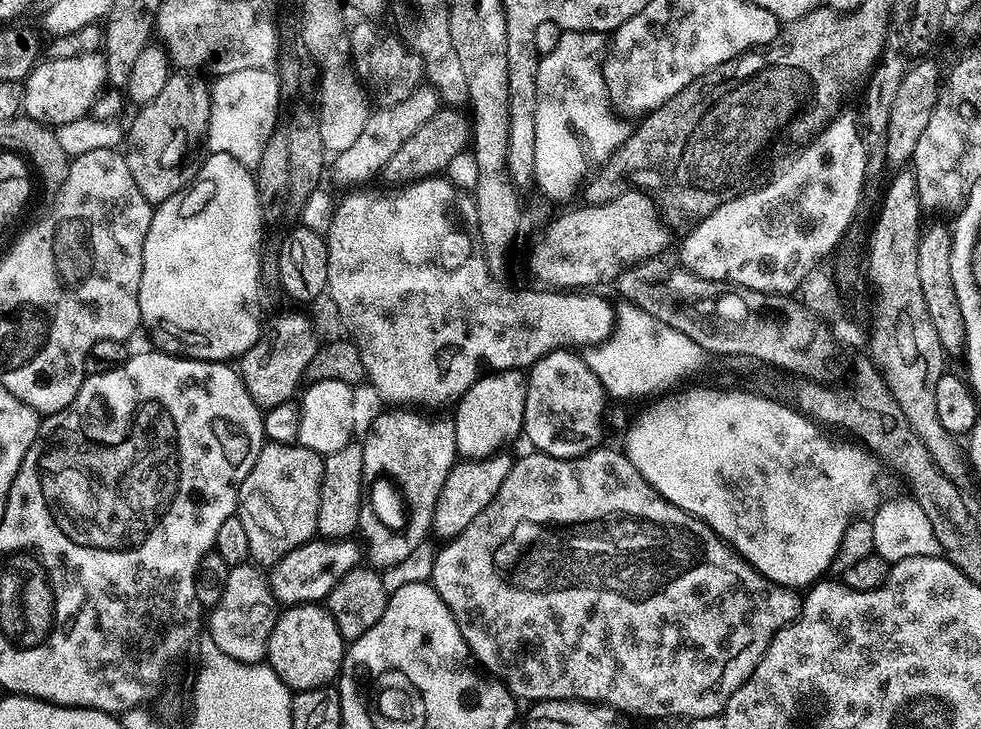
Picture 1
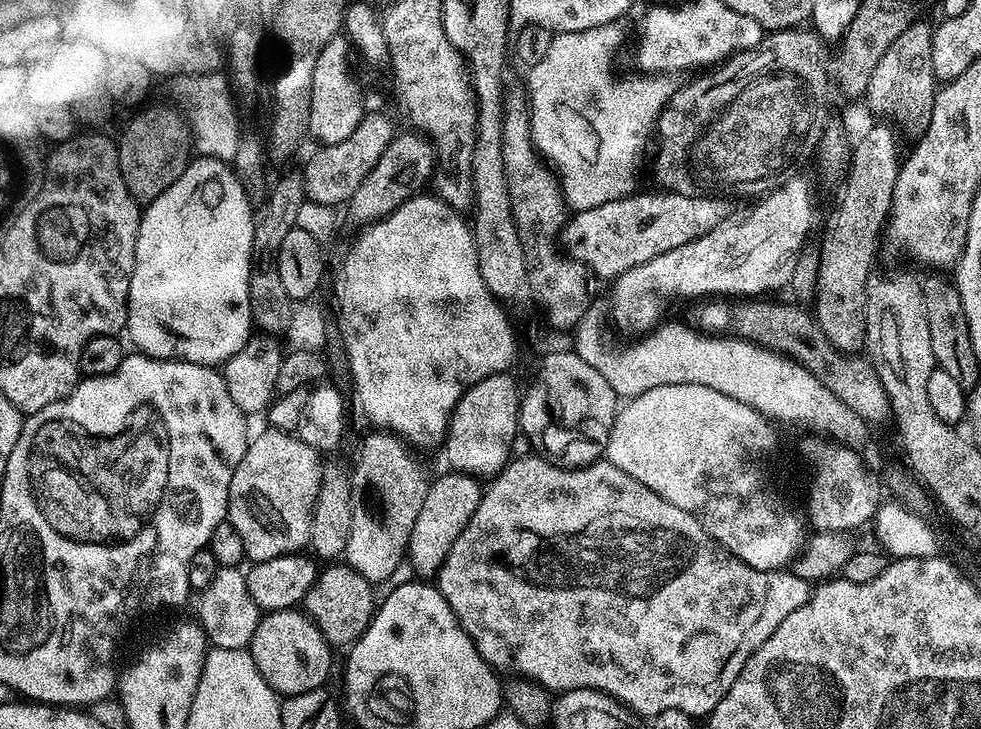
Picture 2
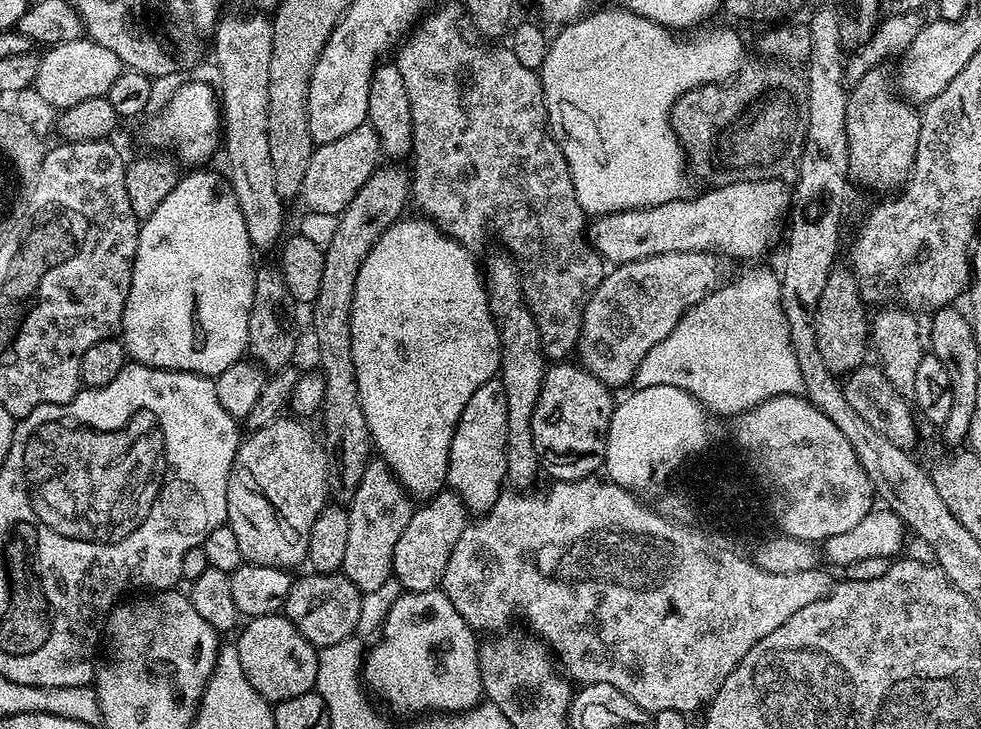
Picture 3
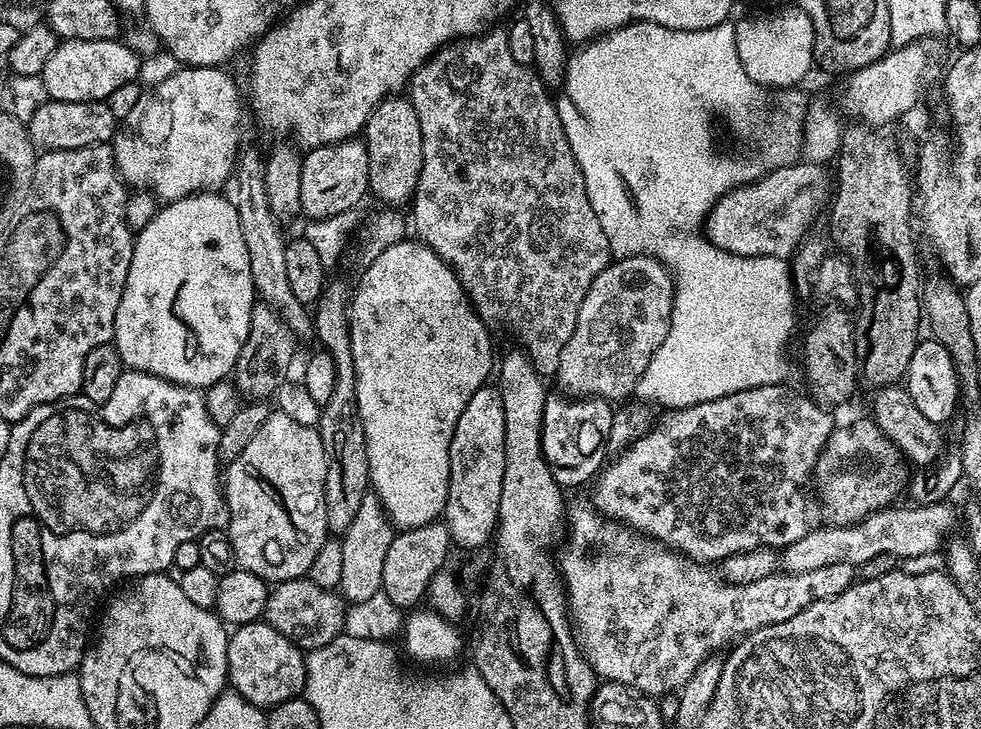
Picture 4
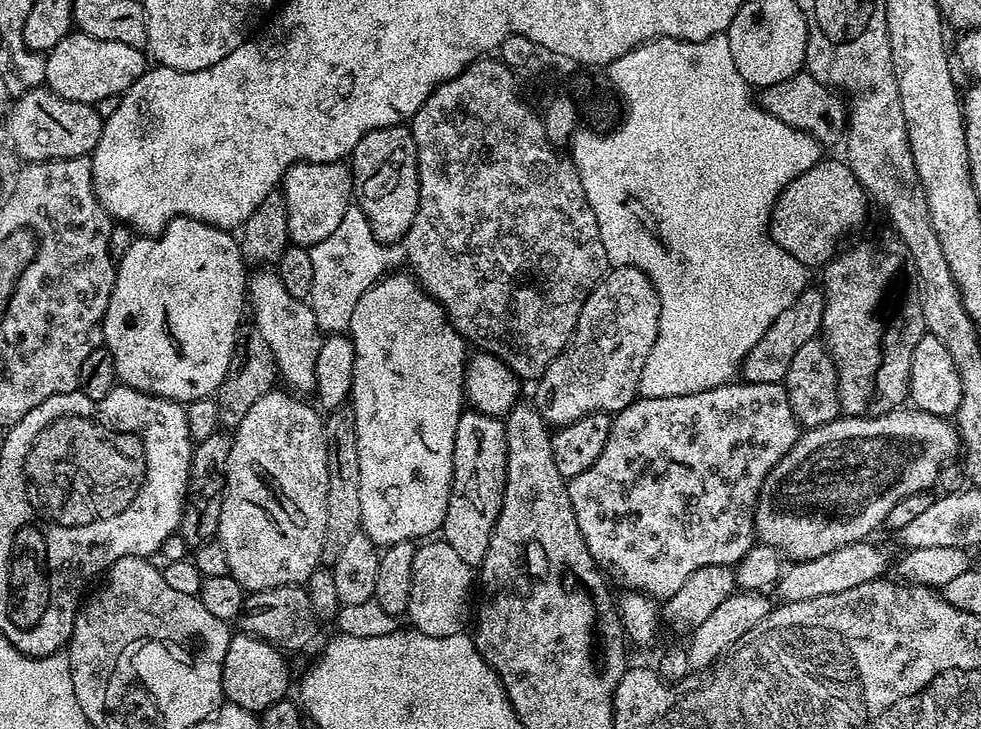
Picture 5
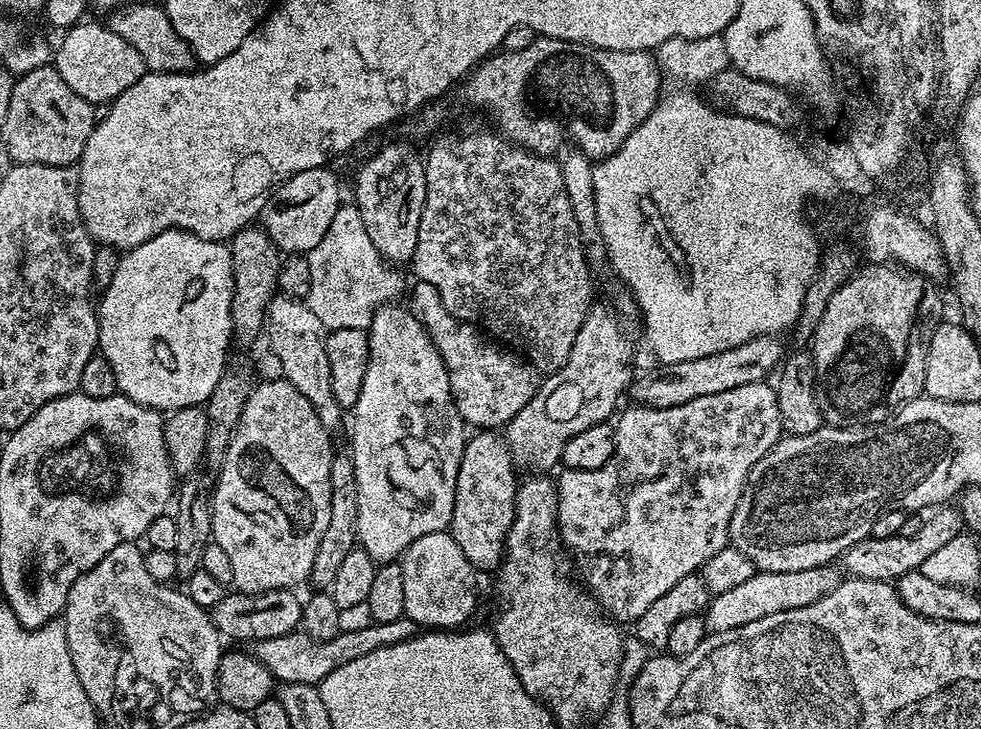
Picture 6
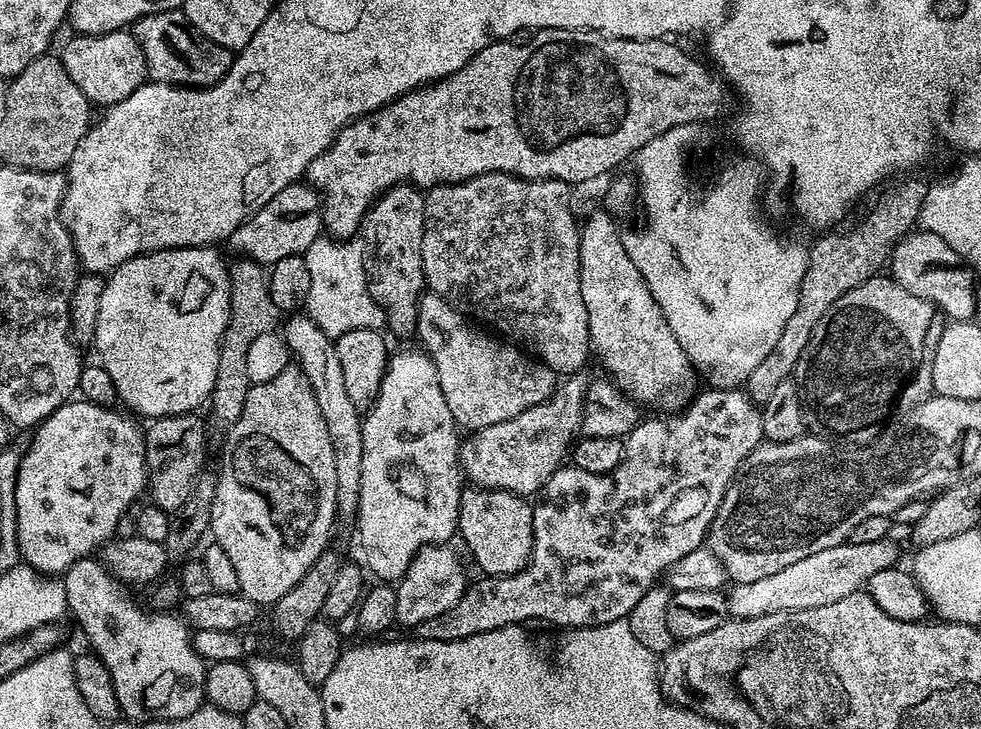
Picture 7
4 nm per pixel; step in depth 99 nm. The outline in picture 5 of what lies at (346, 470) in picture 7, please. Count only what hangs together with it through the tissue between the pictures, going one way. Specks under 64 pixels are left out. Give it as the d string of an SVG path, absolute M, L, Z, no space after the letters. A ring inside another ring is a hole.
M268 270L257 271L260 273L248 284L248 292L252 295L252 312L256 315L255 331L270 346L279 375L289 384L287 387L297 388L292 389L297 393L311 393L316 387L316 363L322 331L315 322L311 306L303 299L292 297L279 275L272 273L271 276L264 271Z

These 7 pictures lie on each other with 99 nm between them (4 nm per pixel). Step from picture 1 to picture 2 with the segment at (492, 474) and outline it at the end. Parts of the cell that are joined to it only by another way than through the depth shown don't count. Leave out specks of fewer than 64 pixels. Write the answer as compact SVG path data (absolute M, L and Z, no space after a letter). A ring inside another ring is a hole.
M444 470L440 477L433 479L428 486L426 502L422 502L422 511L418 514L418 522L408 543L407 559L414 565L414 572L420 578L432 578L439 573L446 562L446 554L458 542L458 534L466 530L470 518L474 518L474 510L478 510L478 502L484 497L481 481L465 472Z

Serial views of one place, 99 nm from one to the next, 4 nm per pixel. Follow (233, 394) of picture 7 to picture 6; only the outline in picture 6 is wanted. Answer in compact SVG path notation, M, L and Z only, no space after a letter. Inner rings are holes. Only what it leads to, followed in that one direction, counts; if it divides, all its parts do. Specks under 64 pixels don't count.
M249 226L233 234L232 249L232 335L235 343L252 344L264 328L264 310L278 288L282 256L276 243L260 226Z

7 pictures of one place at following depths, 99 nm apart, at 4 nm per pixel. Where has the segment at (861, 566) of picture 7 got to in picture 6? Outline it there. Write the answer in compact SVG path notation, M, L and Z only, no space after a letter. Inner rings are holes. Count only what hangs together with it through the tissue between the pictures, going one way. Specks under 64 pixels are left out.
M824 565L802 571L757 571L739 586L730 588L711 599L706 610L707 627L715 633L724 632L770 614L812 605L818 598L832 593L840 584L842 576L839 569L835 568L837 567L833 565Z

